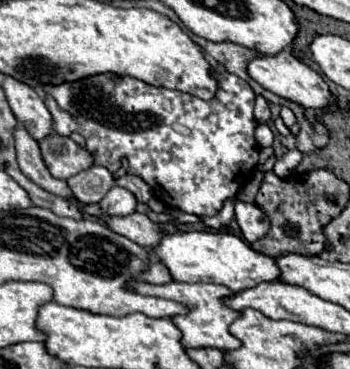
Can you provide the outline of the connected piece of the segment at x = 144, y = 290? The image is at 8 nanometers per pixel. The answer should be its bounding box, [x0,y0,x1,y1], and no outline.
[131,282,243,350]

